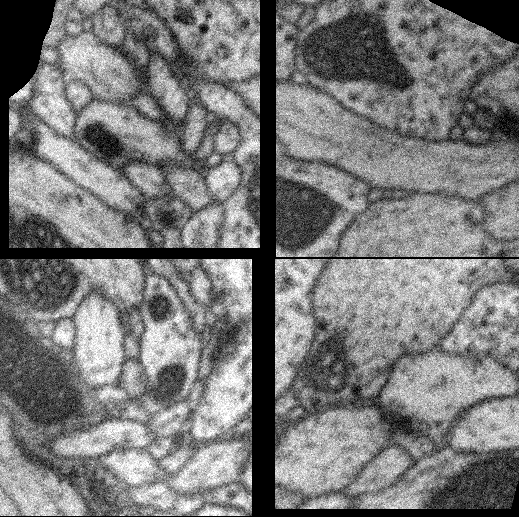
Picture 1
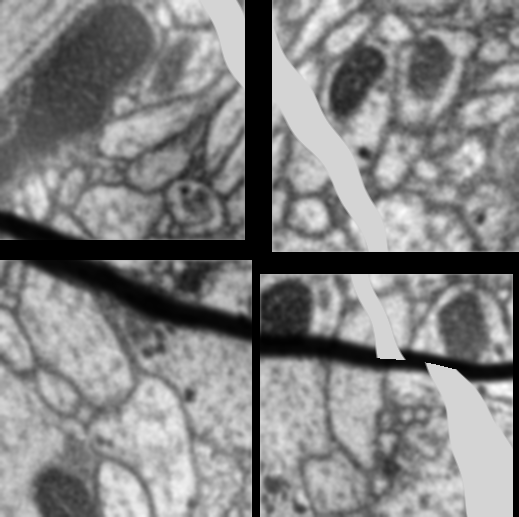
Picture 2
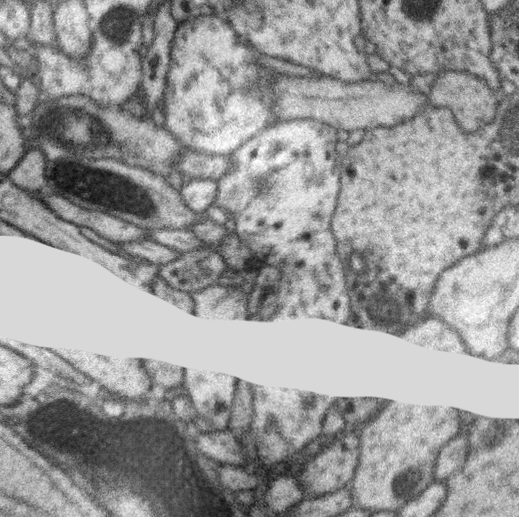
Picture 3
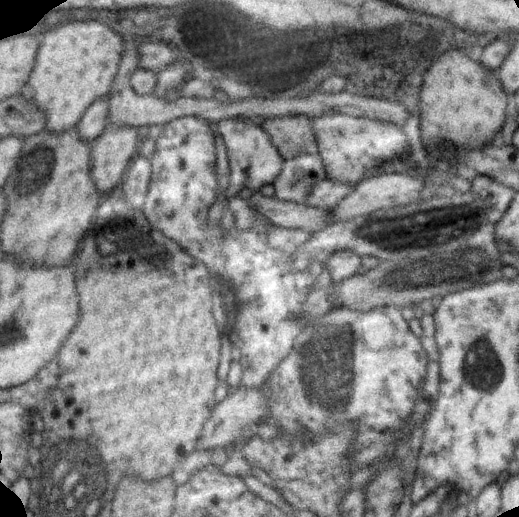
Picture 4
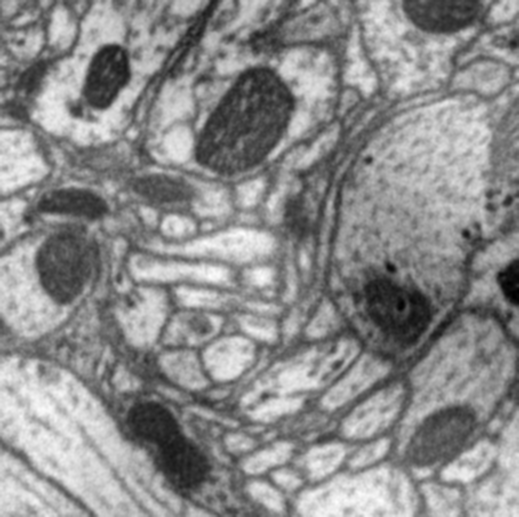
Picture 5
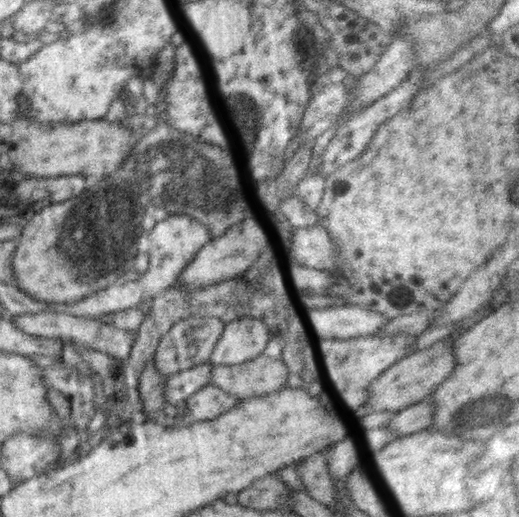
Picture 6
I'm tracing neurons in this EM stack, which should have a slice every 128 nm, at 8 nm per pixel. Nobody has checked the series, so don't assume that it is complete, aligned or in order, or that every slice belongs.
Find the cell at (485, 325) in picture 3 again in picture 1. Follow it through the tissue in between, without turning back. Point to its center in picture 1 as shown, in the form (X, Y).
(434, 387)

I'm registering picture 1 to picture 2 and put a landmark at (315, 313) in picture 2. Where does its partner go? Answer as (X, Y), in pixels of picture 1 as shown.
(290, 179)

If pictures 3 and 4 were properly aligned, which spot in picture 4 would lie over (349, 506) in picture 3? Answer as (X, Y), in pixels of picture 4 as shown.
(89, 108)

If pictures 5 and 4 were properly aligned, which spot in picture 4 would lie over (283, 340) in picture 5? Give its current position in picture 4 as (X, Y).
(224, 200)

